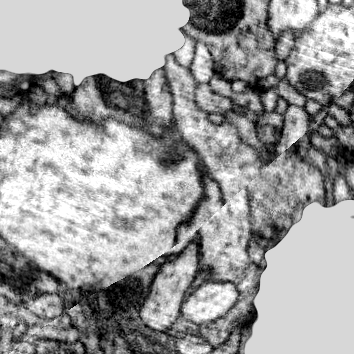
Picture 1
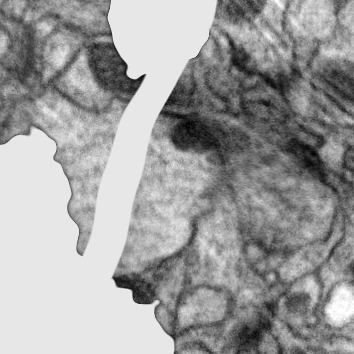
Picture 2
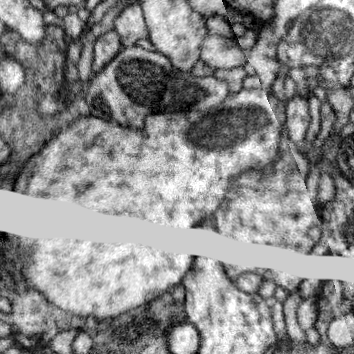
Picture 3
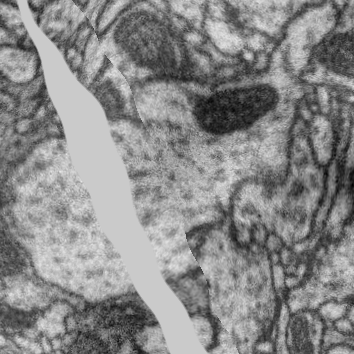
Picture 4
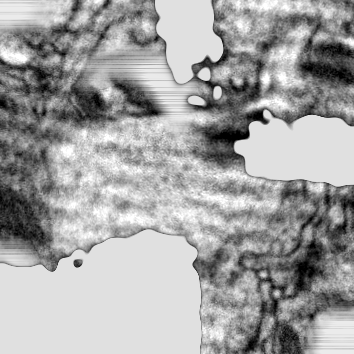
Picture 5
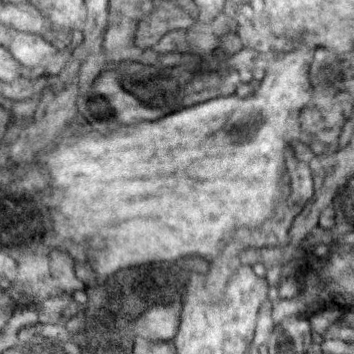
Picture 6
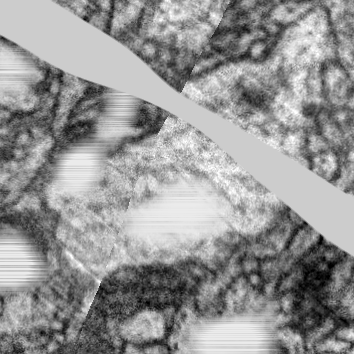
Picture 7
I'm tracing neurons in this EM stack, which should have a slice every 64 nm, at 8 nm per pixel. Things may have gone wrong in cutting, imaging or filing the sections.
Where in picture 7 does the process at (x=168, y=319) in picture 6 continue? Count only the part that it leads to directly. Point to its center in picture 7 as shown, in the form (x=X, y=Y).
(x=148, y=326)

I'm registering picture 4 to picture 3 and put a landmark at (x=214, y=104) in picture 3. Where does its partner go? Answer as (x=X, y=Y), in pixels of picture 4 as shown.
(x=213, y=85)

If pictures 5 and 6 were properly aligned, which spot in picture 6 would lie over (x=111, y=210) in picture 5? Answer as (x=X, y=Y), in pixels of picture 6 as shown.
(x=115, y=203)

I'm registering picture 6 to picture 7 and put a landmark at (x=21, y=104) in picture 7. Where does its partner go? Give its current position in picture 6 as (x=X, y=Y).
(x=48, y=65)

